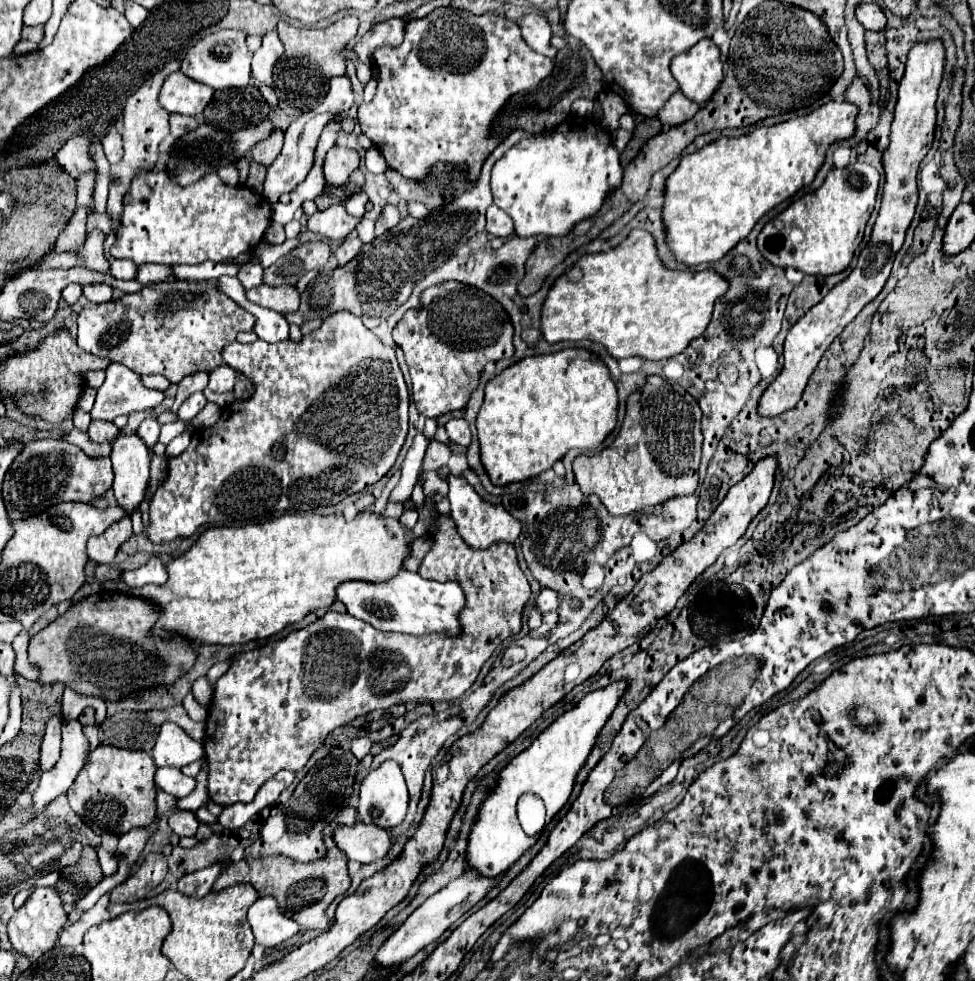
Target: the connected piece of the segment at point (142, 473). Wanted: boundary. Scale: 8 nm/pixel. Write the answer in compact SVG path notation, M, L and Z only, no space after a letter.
M119 434L113 442L111 462L115 472L115 498L131 514L143 500L149 482L151 452L137 434Z

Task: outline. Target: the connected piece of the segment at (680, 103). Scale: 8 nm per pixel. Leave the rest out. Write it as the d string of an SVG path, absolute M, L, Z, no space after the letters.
M677 90L667 100L667 104L659 110L659 120L663 126L679 126L679 124L691 120L697 110L699 110L699 104L695 104L693 100L683 96L681 90Z

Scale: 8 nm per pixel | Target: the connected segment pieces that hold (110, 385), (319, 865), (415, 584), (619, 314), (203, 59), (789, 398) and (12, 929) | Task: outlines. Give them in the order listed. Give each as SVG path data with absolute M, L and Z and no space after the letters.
M109 364L107 378L97 390L97 400L91 410L93 420L129 415L135 410L149 410L165 398L159 390L145 388L139 376L123 364Z
M325 826L323 830L323 840L327 844L327 856L315 860L315 862L299 862L291 860L287 856L267 856L267 858L255 858L249 864L237 862L225 868L225 872L217 878L213 884L213 890L223 890L227 886L235 886L239 882L251 882L257 890L259 896L273 896L281 908L281 912L289 918L293 918L297 924L303 928L313 928L313 930L325 930L327 918L325 918L325 908L343 892L347 892L351 880L347 874L347 856L341 852L335 842L331 840L333 826Z
M401 570L385 582L343 582L337 588L337 600L345 604L351 616L369 622L375 628L411 636L425 636L431 632L457 634L457 614L465 604L463 590L457 582L425 580L409 570Z
M631 230L629 236L609 252L585 254L559 276L541 306L541 334L549 344L563 340L589 340L605 346L613 358L639 356L659 362L681 354L691 340L701 336L711 322L711 312L717 296L727 290L727 282L713 270L703 272L673 272L667 270L655 252L655 240L645 230Z
M219 30L207 34L189 48L181 62L181 72L211 88L243 88L251 82L251 52L245 44L245 34L239 30Z
M939 40L919 42L911 48L907 56L905 74L899 84L899 98L895 106L895 118L891 124L889 146L883 150L883 156L881 156L881 164L885 170L885 186L883 186L881 208L873 226L873 234L867 242L867 248L861 250L857 266L851 270L851 274L843 282L835 284L827 292L827 296L811 310L807 310L805 316L801 316L787 332L785 350L783 350L783 358L785 358L783 368L779 376L767 386L767 390L759 400L759 408L757 408L759 416L767 416L767 418L781 416L783 412L797 406L811 372L819 364L829 344L861 312L861 308L869 304L885 286L895 254L903 246L905 232L915 214L919 164L925 158L935 138L935 100L937 100L937 88L941 84L943 64L945 64L945 48Z
M35 888L33 894L25 900L25 904L19 910L15 910L15 914L9 920L9 940L13 944L13 950L29 958L35 954L45 954L55 946L57 934L63 928L65 920L67 914L55 888Z

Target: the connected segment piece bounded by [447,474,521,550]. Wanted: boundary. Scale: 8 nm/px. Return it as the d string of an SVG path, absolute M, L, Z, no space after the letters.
M447 476L449 482L449 502L451 502L451 518L457 524L457 530L461 538L475 550L489 548L491 544L503 540L503 542L515 542L517 536L521 534L521 522L515 520L503 506L493 506L485 500L479 498L479 494L467 484L463 476Z

